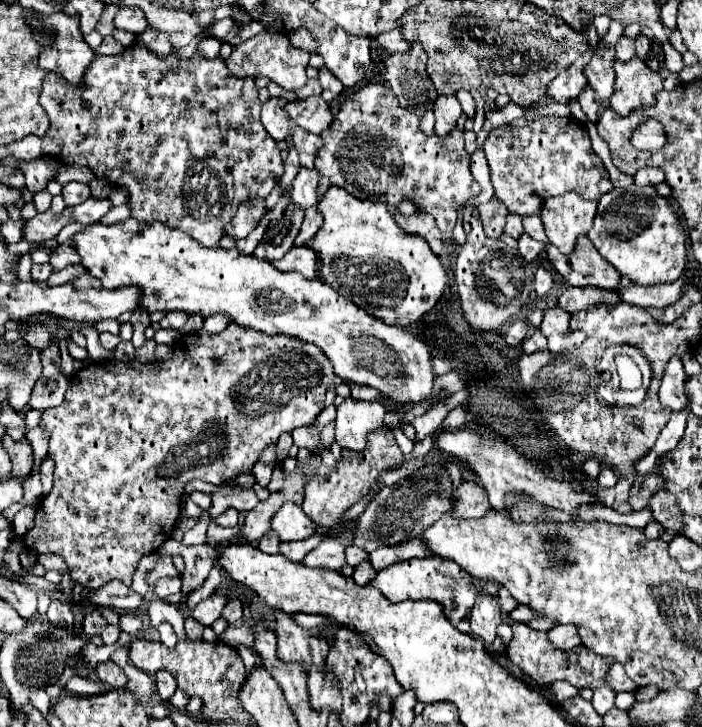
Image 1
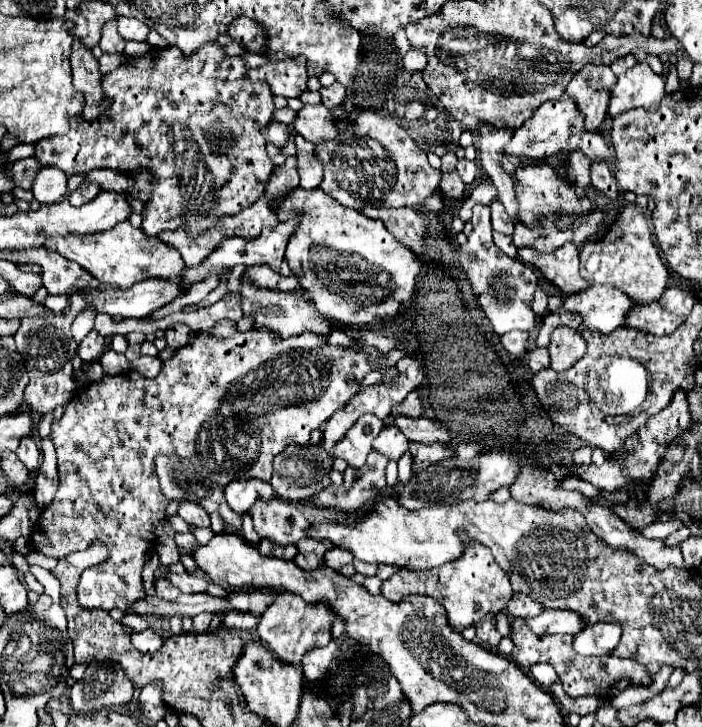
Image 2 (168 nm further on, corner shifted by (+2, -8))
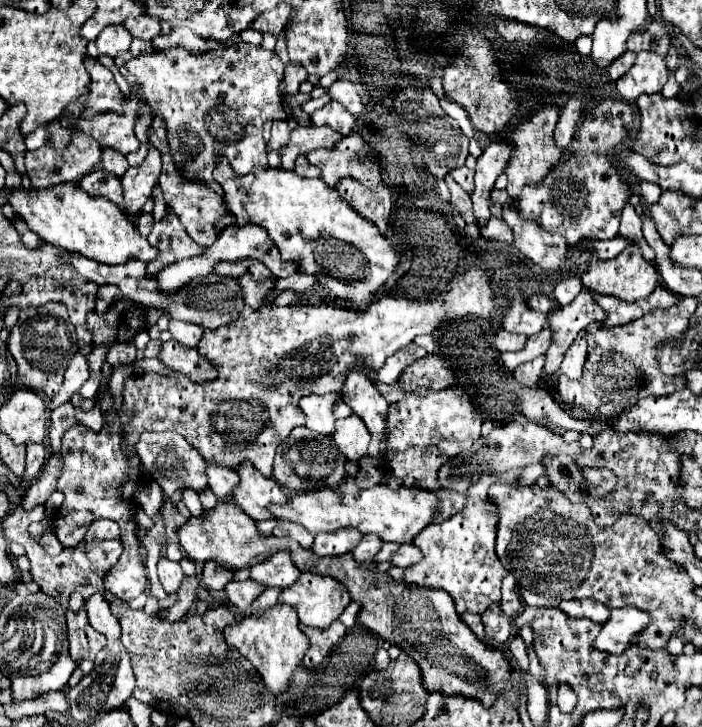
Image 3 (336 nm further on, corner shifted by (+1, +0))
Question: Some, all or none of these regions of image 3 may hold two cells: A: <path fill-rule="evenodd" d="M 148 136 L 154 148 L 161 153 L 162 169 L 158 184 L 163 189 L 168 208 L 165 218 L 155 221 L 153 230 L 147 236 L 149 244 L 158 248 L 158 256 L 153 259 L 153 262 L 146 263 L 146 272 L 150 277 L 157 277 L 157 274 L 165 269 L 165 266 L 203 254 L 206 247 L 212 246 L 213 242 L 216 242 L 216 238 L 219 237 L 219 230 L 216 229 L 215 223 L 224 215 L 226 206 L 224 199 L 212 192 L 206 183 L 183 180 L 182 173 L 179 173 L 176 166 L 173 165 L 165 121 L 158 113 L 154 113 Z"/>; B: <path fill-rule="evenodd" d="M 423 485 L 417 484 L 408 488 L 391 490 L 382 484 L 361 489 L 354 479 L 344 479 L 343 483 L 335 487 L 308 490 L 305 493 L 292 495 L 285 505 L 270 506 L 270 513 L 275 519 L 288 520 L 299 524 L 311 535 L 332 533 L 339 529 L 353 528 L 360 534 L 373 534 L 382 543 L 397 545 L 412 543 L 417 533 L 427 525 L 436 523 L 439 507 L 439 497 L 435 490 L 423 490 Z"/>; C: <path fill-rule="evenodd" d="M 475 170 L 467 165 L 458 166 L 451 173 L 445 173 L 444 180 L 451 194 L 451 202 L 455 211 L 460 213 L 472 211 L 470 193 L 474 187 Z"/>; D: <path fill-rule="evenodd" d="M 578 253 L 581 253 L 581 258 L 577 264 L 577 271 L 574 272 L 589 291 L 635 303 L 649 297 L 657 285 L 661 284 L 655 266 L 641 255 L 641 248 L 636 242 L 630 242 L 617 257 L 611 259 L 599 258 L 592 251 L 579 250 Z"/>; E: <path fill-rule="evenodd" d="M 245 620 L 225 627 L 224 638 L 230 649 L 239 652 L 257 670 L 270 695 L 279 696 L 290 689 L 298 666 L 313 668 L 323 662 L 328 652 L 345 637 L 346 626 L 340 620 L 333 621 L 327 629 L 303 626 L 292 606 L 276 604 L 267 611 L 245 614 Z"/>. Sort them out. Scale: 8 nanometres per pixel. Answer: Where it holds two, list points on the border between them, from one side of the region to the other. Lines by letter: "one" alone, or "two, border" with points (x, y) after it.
A: two, border (168, 210), (171, 210), (177, 216), (185, 231), (194, 241), (206, 246)
B: one
C: two, border (451, 173), (450, 175), (469, 193)
D: one
E: two, border (299, 622), (298, 626), (309, 641), (309, 646), (302, 657), (302, 664)

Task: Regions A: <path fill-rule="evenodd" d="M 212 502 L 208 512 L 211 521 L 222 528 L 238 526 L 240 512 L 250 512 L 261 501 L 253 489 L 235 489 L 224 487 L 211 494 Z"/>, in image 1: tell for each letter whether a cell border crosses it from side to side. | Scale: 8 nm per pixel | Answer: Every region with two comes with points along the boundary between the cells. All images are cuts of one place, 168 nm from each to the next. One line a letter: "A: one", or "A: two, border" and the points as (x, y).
A: two, border (239, 512), (235, 508), (227, 508), (211, 518)

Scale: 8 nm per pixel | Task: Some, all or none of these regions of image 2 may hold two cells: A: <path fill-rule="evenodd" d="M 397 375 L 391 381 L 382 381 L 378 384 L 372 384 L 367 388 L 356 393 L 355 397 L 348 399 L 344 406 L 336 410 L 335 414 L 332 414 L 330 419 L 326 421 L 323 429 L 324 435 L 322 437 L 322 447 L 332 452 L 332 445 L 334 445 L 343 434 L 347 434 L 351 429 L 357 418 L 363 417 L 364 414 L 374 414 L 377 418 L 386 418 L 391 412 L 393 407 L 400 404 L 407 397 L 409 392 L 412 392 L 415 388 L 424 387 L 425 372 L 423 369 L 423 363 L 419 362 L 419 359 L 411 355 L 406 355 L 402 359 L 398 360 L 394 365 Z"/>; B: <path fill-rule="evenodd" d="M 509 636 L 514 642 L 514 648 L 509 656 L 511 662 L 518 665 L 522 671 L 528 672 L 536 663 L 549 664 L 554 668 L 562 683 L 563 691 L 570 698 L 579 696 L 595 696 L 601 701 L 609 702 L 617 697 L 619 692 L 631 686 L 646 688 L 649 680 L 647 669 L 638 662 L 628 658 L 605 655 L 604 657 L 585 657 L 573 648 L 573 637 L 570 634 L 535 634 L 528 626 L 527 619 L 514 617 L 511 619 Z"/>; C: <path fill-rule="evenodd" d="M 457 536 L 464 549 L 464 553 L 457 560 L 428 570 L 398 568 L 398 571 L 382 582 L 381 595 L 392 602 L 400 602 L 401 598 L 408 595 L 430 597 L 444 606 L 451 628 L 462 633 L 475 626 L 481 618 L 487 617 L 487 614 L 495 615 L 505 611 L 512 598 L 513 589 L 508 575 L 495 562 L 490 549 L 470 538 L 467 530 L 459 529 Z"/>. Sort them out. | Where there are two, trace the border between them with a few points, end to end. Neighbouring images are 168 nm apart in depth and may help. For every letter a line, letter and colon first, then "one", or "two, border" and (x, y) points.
A: one
B: one
C: one

